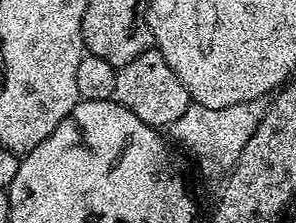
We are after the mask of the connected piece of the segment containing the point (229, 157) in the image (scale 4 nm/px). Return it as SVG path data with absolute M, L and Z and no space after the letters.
M267 98L229 104L229 108L205 108L193 104L169 128L170 141L180 142L195 157L205 177L222 179L230 174L241 152L245 152L245 144L249 144L249 136L257 132L257 124L261 124L268 105Z

